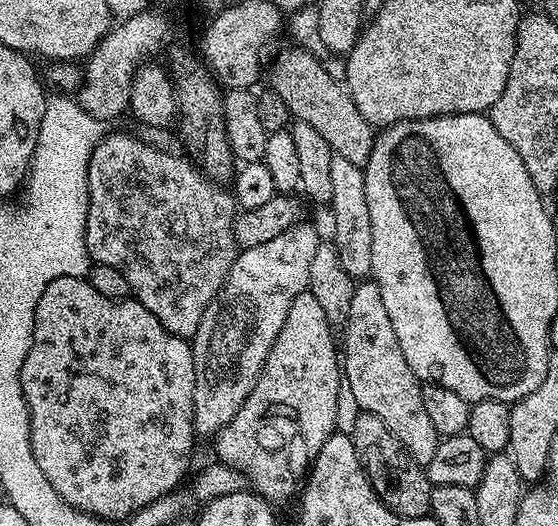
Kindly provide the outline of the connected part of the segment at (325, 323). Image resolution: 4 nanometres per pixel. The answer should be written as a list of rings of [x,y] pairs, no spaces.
[[[305,290],[294,298],[254,390],[246,402],[242,402],[238,414],[234,414],[231,422],[214,437],[215,459],[227,468],[241,472],[259,496],[273,506],[286,503],[301,491],[312,461],[337,431],[336,411],[340,408],[340,392],[342,396],[342,360],[338,355],[337,337],[336,340],[332,337],[328,312],[326,305],[318,302],[316,293],[311,290]]]

